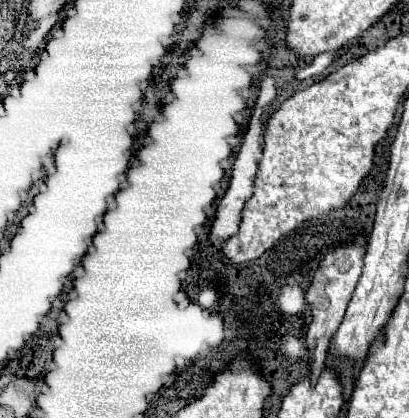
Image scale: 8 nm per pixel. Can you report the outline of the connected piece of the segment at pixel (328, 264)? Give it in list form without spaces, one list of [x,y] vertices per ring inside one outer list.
[[[356,237],[354,243],[350,243],[348,247],[338,247],[336,251],[328,253],[318,271],[314,273],[314,279],[312,279],[312,285],[306,293],[306,299],[308,303],[312,305],[312,325],[308,329],[308,337],[306,337],[306,347],[308,347],[308,353],[310,353],[310,361],[308,361],[308,379],[310,383],[314,385],[318,381],[318,375],[322,373],[324,369],[324,363],[326,363],[326,353],[328,353],[328,345],[334,337],[334,333],[338,331],[338,325],[342,323],[342,317],[344,317],[344,311],[346,311],[346,305],[352,297],[352,291],[358,283],[358,277],[362,273],[362,257],[364,257],[364,237]]]

